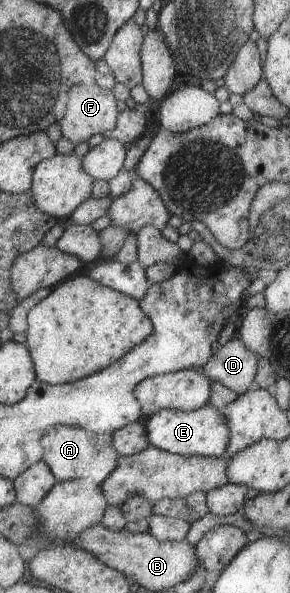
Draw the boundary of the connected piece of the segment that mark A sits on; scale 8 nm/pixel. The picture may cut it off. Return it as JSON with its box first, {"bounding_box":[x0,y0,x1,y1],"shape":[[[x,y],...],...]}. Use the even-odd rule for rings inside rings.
{"bounding_box":[40,425,119,485],"shape":[[[56,425],[43,430],[40,446],[44,450],[42,460],[48,464],[57,481],[87,478],[99,485],[117,465],[119,454],[112,448],[111,435],[88,432],[80,427]]]}

